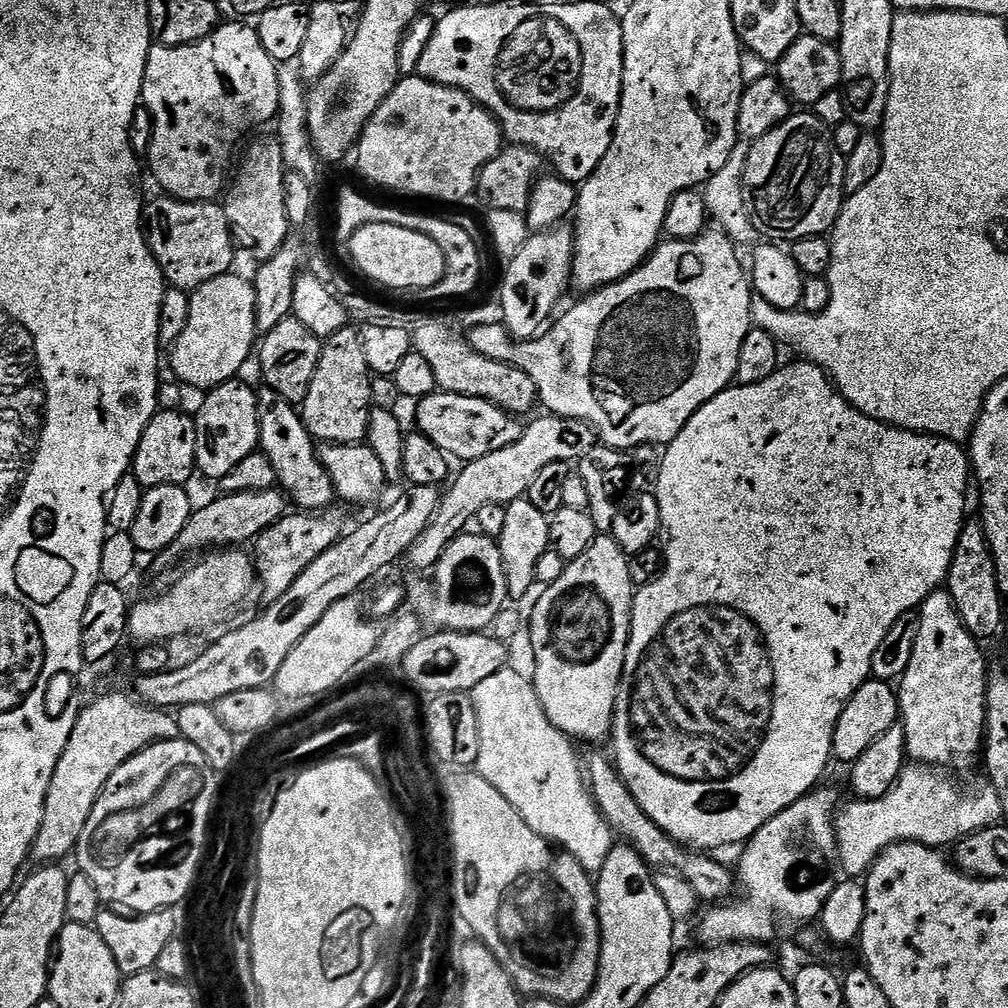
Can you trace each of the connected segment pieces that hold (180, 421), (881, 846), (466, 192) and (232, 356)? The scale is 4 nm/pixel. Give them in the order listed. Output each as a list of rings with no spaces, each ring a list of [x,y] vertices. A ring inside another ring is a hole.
[[[184,410],[157,411],[146,426],[130,469],[131,475],[136,476],[140,485],[146,490],[167,484],[184,486],[189,483],[187,480],[194,476],[198,434],[195,419],[191,415],[187,416],[185,412]]]
[[[912,762],[900,771],[900,777],[882,798],[856,798],[853,804],[845,808],[843,805],[836,817],[839,871],[845,877],[860,878],[892,844],[925,844],[927,848],[940,850],[943,844],[955,845],[965,836],[1001,823],[1005,813],[999,791],[991,783],[968,784],[963,788],[947,774],[927,764]]]
[[[419,74],[403,77],[397,83],[396,89],[369,118],[358,141],[360,168],[366,179],[384,188],[393,188],[396,192],[429,196],[432,200],[464,200],[467,196],[471,197],[476,191],[476,179],[482,166],[497,156],[501,147],[500,124],[492,113],[457,88],[435,84]]]
[[[225,274],[206,282],[190,296],[186,330],[171,345],[171,374],[181,385],[211,390],[241,375],[248,355],[258,344],[256,289],[251,279]]]

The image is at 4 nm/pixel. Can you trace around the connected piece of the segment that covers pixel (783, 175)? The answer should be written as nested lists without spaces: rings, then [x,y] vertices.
[[[793,114],[762,138],[752,141],[743,181],[748,210],[752,213],[752,225],[756,227],[757,233],[768,242],[795,242],[831,233],[846,204],[845,159],[842,154],[838,154],[838,146],[834,146],[832,129],[827,128],[814,114]]]

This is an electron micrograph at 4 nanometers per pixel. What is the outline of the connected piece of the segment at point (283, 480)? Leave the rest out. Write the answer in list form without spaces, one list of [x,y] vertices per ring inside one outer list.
[[[267,386],[256,393],[258,398],[258,422],[260,423],[259,451],[270,458],[274,465],[276,483],[286,493],[289,501],[300,510],[328,510],[333,507],[332,500],[337,499],[330,474],[322,466],[318,455],[317,441],[306,430],[303,415],[297,405],[286,402],[278,390]]]

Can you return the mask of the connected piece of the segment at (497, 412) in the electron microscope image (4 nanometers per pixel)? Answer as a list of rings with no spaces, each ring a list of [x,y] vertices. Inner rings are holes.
[[[437,390],[420,399],[415,408],[415,427],[418,431],[430,438],[430,442],[434,442],[434,446],[441,448],[449,457],[457,456],[460,462],[477,460],[494,450],[502,450],[502,446],[518,442],[525,429],[517,417],[502,411],[497,404],[462,394]]]

